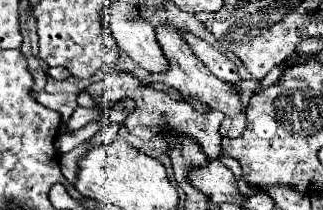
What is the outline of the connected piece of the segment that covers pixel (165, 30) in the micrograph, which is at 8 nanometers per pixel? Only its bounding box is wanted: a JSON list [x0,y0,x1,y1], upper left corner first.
[144,24,245,116]

